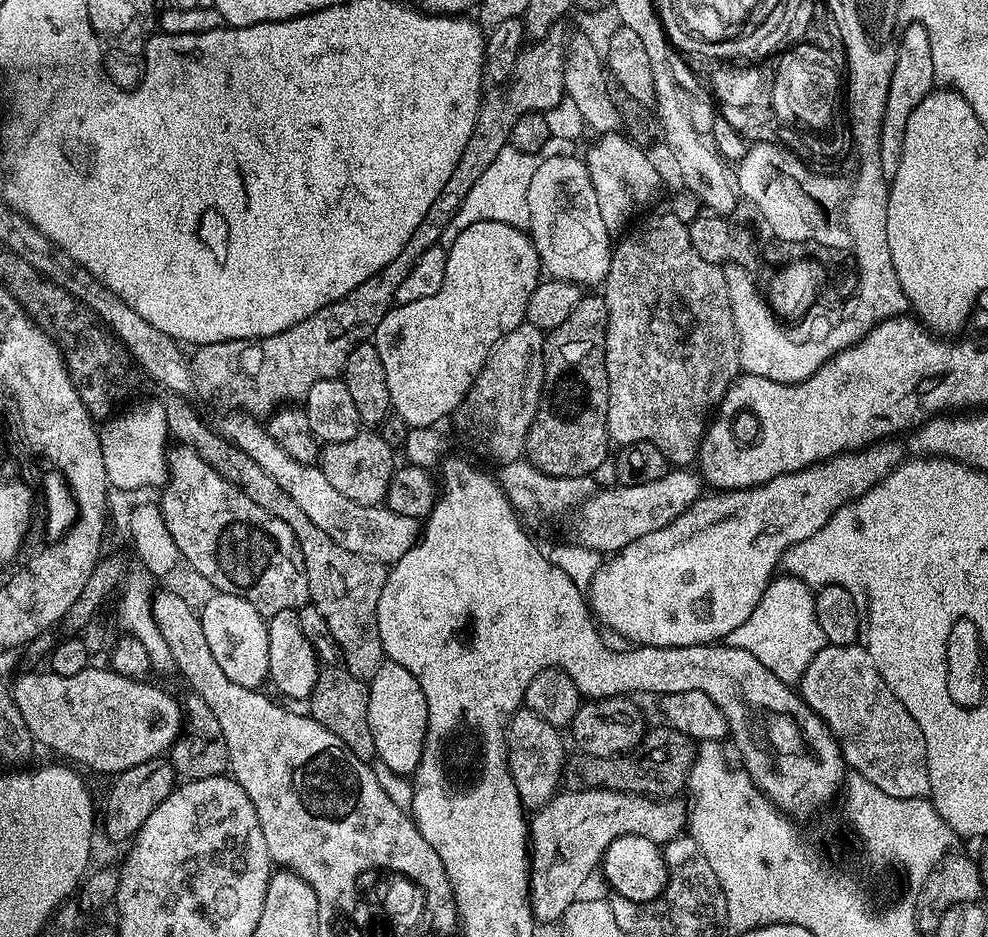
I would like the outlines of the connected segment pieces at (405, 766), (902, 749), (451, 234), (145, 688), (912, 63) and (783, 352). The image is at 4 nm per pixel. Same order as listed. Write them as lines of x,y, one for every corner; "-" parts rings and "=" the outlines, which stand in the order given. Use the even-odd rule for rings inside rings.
385,659
384,664
378,666
378,674
367,681
367,686
370,734
374,734
376,759
386,762
395,772
415,773
422,758
428,721
426,694
422,694
418,678
414,678
414,674
406,670
406,666
398,666
392,660
=
825,643
818,654
810,662
804,675
798,681
798,691
804,701
828,723
836,741
840,743
840,753
844,755
845,765
849,769
861,772
878,790
886,790
892,798
924,798
930,790
930,774
926,758
926,738
914,722
910,710
902,706
902,702
886,686
882,674
878,674
878,666
874,666
874,658
870,658
868,649
863,643
837,644
=
506,147
490,162
490,167
482,173
482,178
474,182
470,194
462,202
454,218
446,226
443,243
450,245
466,226
474,226
474,222
489,220
490,222
506,222
506,226
514,226
521,230
530,229
530,178
534,178
534,170
538,170
541,157
535,152
523,152
514,147
=
89,666
86,670
82,670
82,674
74,674
73,676
59,676
58,674
54,674
50,670
44,670
44,671
36,671
32,670
29,671
27,674
24,674
24,677
21,678
20,681
17,682
17,684
13,683
11,685
12,690
12,697
16,699
16,705
18,706
18,710
22,714
22,718
26,718
26,726
30,730
30,734
32,735
33,741
39,742
40,740
42,743
45,744
48,748
53,748
56,752
61,752
64,756
69,756
72,760
77,760
80,764
85,764
88,768
93,768
96,772
112,772
111,774
119,774
121,772
125,772
126,770
130,770
130,766
142,766
142,762
150,762
151,760
163,757
165,753
171,749
172,745
176,743
177,740
180,739
182,735
182,704
180,701
180,704
178,701
175,700
174,697
171,696
168,692
163,692
160,688
155,688
152,684
144,684
148,682
141,682
139,679
133,678
131,676
122,676
119,672
113,672
109,670
107,667
104,668
96,668
96,666
=
911,23
904,30
904,37
900,40
900,52
895,53
896,65
890,78
889,96
880,131
880,169
884,179
889,182
894,178
894,174
898,174
898,162
902,162
902,142
906,134
906,122
910,114
914,114
922,98
926,98
934,91
934,85
937,83
931,61
928,31
920,24
=
727,263
723,265
723,269
726,286
732,284
730,306
740,343
740,367
747,375
770,378
783,384
801,384
803,380
810,379
823,364
831,359
828,352
832,352
836,344
844,344
844,336
840,336
840,340
828,340
828,332
836,328
836,316
830,309
821,313
820,320
808,323
806,334
812,337
812,344
816,344
816,348
808,348
804,336
792,336
784,333
781,328
775,328
772,318
768,317
768,312
762,312
764,305
757,300
756,292
753,292
758,284
757,278
752,277
748,273
749,269
742,264

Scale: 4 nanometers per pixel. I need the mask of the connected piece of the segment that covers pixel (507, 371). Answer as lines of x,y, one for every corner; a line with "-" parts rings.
527,322
519,324
517,328
506,333
492,347
492,352
482,366
478,378
474,378
466,398
456,408
454,413
455,435
457,437
460,435
478,455
493,460
493,465
499,466
514,462
524,456
524,443
536,417
536,411
540,405
540,392
544,388
545,339
545,333
541,329

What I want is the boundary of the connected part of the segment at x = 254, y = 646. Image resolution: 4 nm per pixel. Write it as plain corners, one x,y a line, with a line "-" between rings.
216,592
199,609
202,630
206,634
206,643
210,645
210,654
214,662
230,682
238,682
238,686
259,689
260,683
268,680
270,666
270,642
265,617
260,615
246,598

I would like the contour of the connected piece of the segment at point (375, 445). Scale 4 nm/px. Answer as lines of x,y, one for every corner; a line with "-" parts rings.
361,430
357,436
350,438
350,442
324,444
318,466
338,494
350,498
350,502
374,508
388,499
392,475
398,467
396,456
397,453
386,444
379,431

